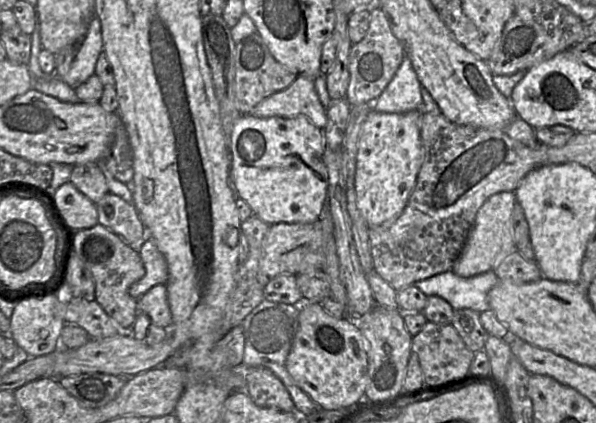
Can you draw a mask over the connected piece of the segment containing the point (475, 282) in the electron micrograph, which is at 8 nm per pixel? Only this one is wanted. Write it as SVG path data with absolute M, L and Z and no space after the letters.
M494 270L469 278L447 271L415 285L428 297L435 295L445 299L454 310L469 308L481 313L490 309L488 293L498 281Z

